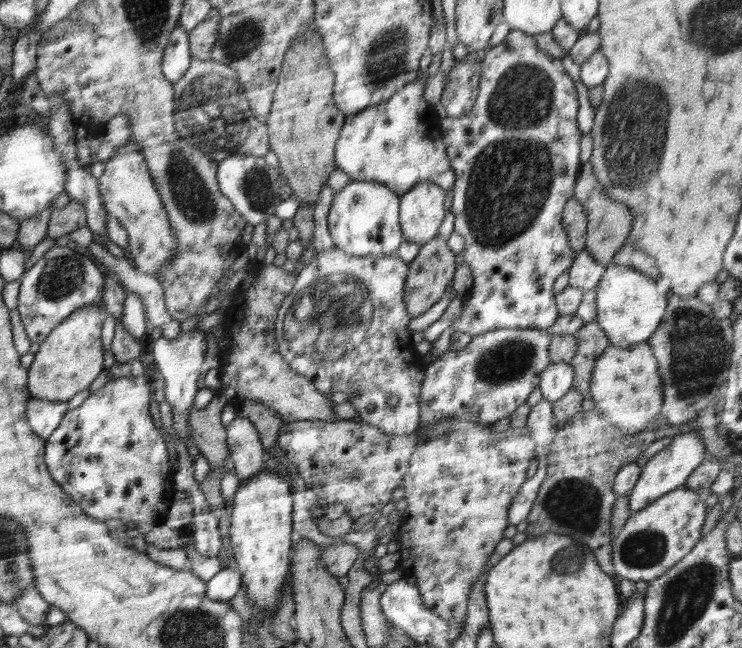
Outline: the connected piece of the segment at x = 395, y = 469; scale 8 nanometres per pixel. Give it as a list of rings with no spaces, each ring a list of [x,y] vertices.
[[[304,420],[284,424],[279,429],[279,445],[286,453],[289,462],[294,465],[298,476],[311,487],[310,494],[317,495],[322,505],[340,502],[345,510],[364,510],[366,514],[375,514],[391,500],[392,492],[398,490],[403,476],[408,471],[411,455],[417,447],[418,434],[402,434],[389,436],[378,426],[367,424],[362,420],[353,422],[340,420],[326,422],[324,420]]]

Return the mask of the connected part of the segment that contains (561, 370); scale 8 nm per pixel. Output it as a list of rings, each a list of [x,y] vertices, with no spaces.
[[[550,363],[540,378],[542,399],[554,403],[573,388],[574,370],[569,363]]]

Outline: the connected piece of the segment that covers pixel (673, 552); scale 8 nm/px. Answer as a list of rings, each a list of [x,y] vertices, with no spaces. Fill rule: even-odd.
[[[686,486],[660,496],[636,514],[630,514],[623,530],[612,542],[612,566],[615,576],[624,577],[638,583],[661,577],[679,560],[682,560],[692,547],[701,540],[706,503],[704,494]]]

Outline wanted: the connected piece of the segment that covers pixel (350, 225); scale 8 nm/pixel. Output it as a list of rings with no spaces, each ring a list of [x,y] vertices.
[[[352,180],[336,193],[327,218],[335,248],[350,256],[390,256],[404,240],[399,224],[400,197],[382,183]]]

